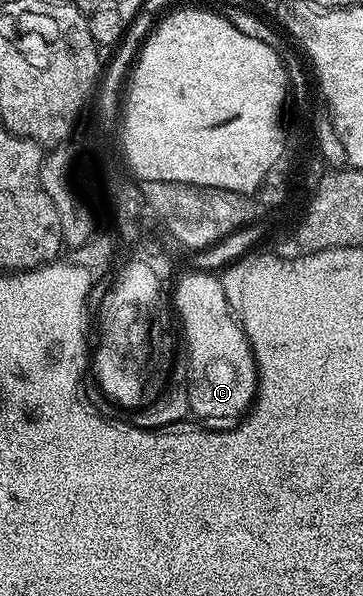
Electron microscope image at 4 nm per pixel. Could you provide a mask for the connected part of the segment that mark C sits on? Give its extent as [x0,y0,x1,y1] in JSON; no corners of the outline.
[196,317,258,431]

